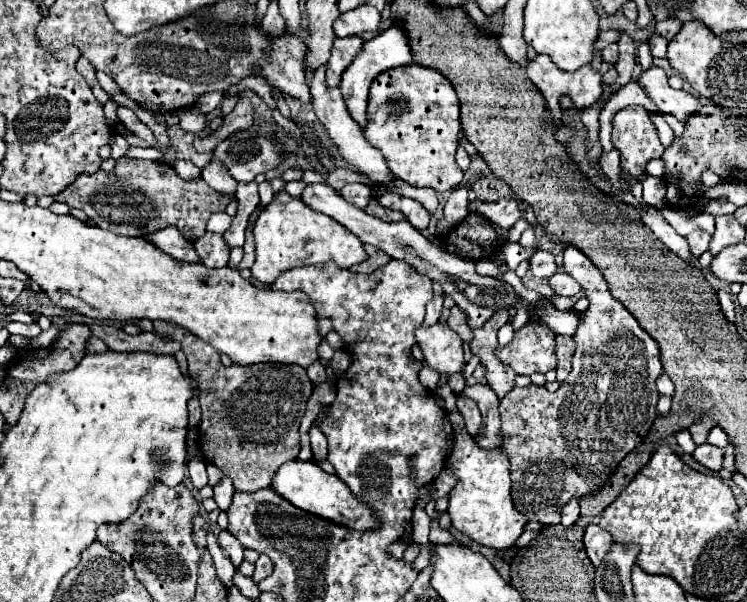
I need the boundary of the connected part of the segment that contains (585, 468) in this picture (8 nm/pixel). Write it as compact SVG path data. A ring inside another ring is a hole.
M573 246L565 250L563 270L571 274L585 290L591 306L583 314L581 334L587 340L575 340L577 350L573 356L573 368L567 382L561 384L557 392L549 392L544 386L529 384L527 388L513 388L499 404L503 446L511 460L511 496L519 512L523 512L531 522L559 524L561 508L571 498L581 498L595 492L607 484L615 466L647 436L655 416L657 416L657 388L655 380L661 374L659 346L657 342L639 326L639 322L617 302L603 274L589 262L589 258L575 250Z

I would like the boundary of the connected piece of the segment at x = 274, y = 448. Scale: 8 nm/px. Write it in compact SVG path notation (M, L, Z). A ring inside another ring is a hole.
M163 320L155 322L155 334L159 338L179 340L183 344L183 352L189 362L189 374L199 384L199 398L201 398L201 452L205 460L213 466L217 466L225 476L233 480L235 490L239 492L255 492L259 488L267 488L279 470L281 464L291 462L299 454L299 422L305 412L305 404L309 400L309 388L313 390L313 384L309 386L309 376L305 368L297 364L251 364L251 366L229 366L225 368L219 360L219 354L215 348L211 348L207 342L185 334L175 324L167 324Z

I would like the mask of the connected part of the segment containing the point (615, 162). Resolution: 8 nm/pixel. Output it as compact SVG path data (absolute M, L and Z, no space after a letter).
M612 149L608 154L602 154L600 165L614 188L622 192L630 190L628 183L620 174L620 154L617 150Z

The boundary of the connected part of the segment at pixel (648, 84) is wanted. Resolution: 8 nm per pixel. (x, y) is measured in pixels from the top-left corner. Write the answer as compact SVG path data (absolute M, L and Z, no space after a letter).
M651 66L647 72L643 72L637 82L645 90L645 94L659 106L661 114L671 114L681 124L685 124L689 116L701 110L701 102L685 90L673 90L667 84L667 74L657 66Z

